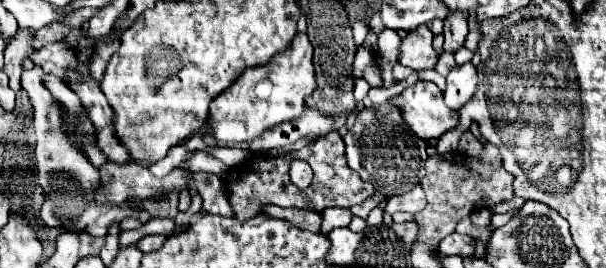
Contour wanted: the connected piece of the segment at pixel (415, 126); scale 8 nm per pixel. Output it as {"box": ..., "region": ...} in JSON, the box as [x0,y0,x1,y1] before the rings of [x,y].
{"box":[392,81,458,141],"region":[[[418,81],[392,97],[392,105],[402,111],[406,125],[416,137],[430,141],[458,127],[458,115],[446,107],[442,91],[434,83]]]}

